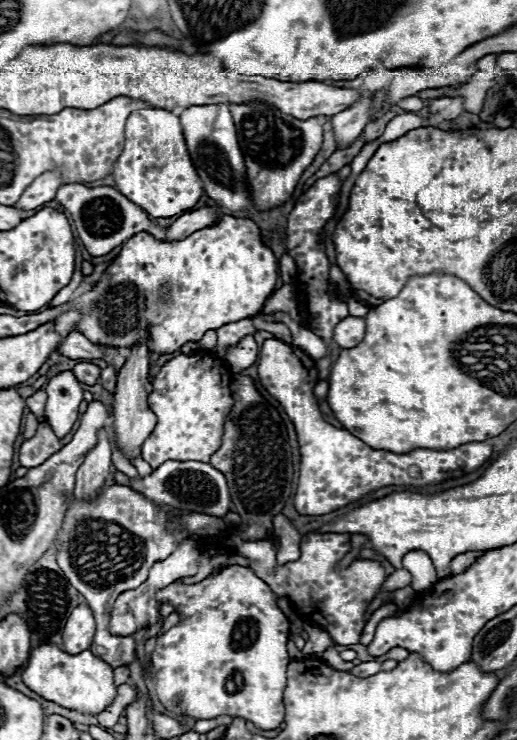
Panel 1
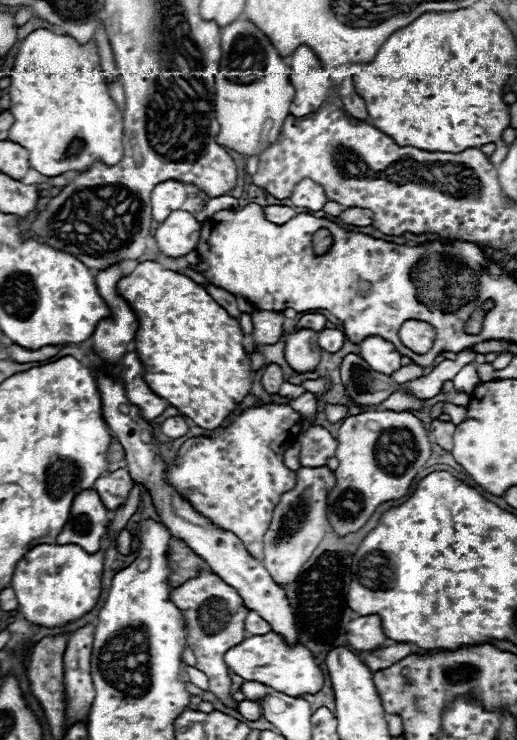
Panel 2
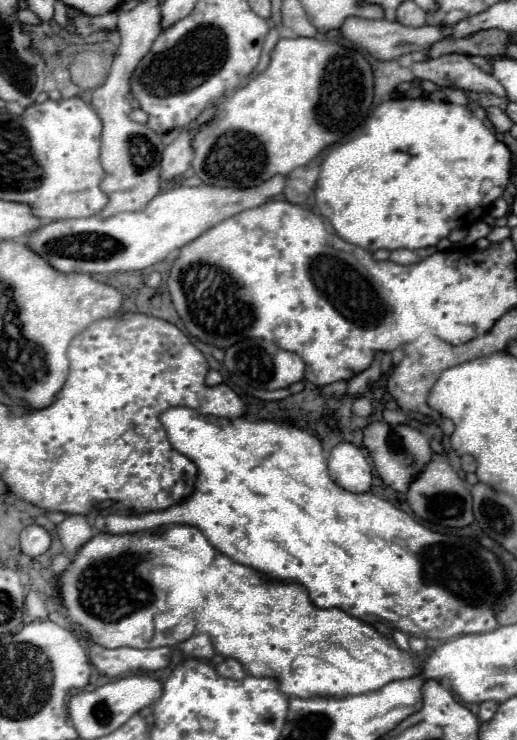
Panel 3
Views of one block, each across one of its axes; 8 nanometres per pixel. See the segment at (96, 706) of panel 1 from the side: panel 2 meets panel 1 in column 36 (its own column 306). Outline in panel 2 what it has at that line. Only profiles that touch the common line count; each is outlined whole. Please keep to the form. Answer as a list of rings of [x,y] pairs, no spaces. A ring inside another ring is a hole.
[[[276,632],[246,638],[244,642],[240,642],[238,646],[230,648],[224,654],[224,662],[228,664],[228,668],[234,674],[242,676],[244,680],[262,682],[278,692],[288,694],[288,696],[316,694],[324,686],[324,674],[322,674],[320,666],[316,664],[314,654],[302,644],[294,644],[294,646],[286,644],[286,640]]]

